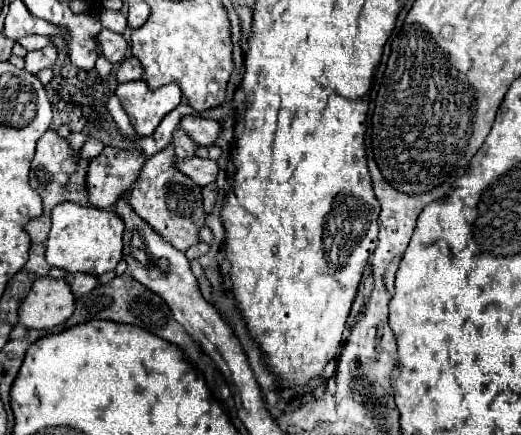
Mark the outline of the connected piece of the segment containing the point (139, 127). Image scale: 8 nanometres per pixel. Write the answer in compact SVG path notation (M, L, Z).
M145 81L121 83L117 85L115 95L119 97L125 113L129 115L133 129L141 137L151 135L161 123L161 119L181 101L181 91L173 83L167 83L155 91L151 91Z

